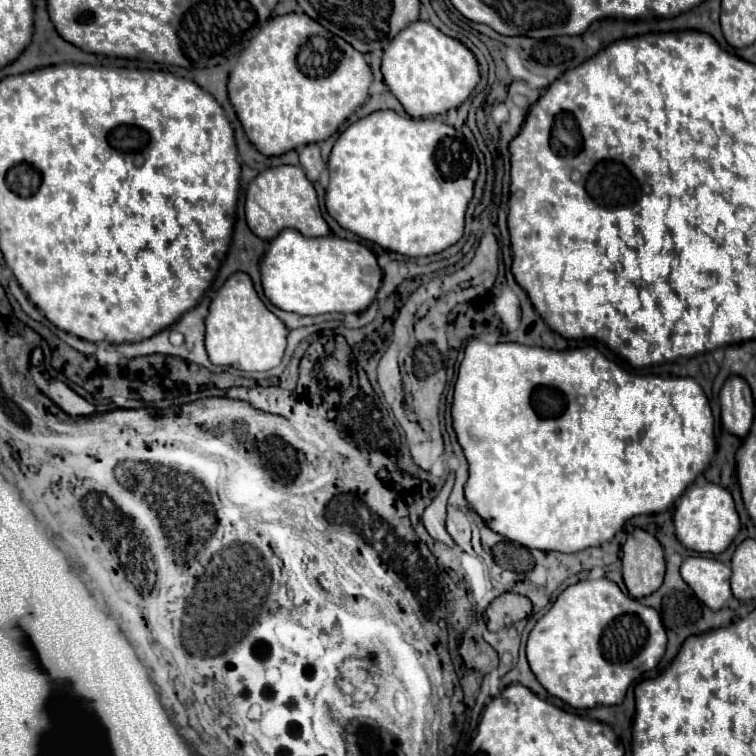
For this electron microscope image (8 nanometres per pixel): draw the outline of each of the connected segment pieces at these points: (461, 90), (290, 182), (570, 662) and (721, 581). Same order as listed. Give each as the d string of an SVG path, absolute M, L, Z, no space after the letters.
M413 22L403 28L385 48L381 62L383 82L413 118L445 114L463 104L479 82L479 68L473 52L459 40L445 36L431 22Z
M277 166L261 172L247 188L245 218L253 234L263 240L271 240L279 230L295 226L305 236L327 236L329 226L321 216L317 194L299 166Z
M607 578L581 580L563 590L553 602L551 610L535 624L527 640L527 660L541 686L571 708L615 706L623 702L627 688L637 678L641 678L641 674L659 664L665 652L665 644L665 628L653 608L643 606L635 598L623 594L621 588Z
M689 556L681 564L681 578L693 588L695 596L713 612L723 608L733 596L729 576L731 568L707 556Z

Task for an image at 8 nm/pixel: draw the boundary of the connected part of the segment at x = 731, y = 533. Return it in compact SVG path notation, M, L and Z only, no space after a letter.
M707 482L703 486L691 484L683 492L683 496L677 502L673 522L675 522L675 534L677 534L679 542L685 548L699 552L699 554L723 552L739 532L739 516L737 516L731 494L723 486L711 484L711 482Z

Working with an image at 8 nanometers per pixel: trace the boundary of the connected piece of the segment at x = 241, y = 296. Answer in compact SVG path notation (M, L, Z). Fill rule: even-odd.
M235 272L217 290L217 296L209 304L209 314L205 318L205 350L215 366L233 366L245 372L267 372L279 366L285 352L287 332L285 324L259 300L251 278L243 272Z

